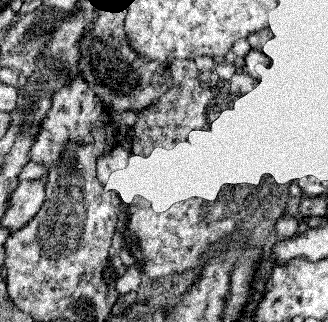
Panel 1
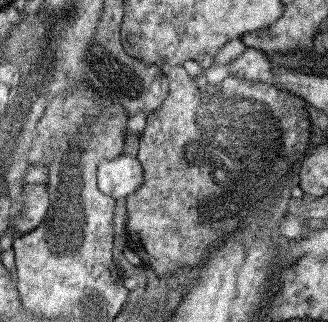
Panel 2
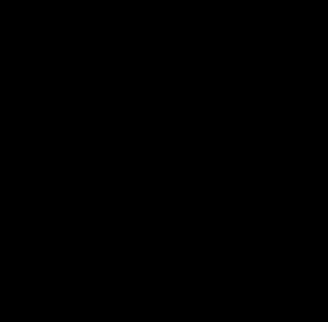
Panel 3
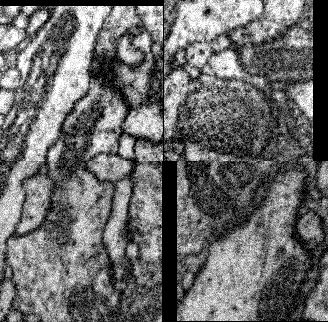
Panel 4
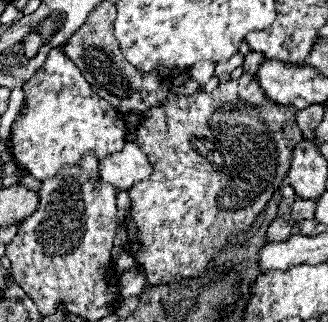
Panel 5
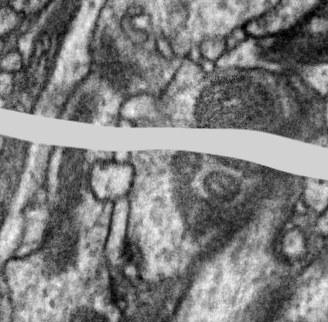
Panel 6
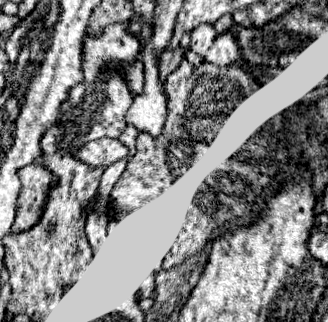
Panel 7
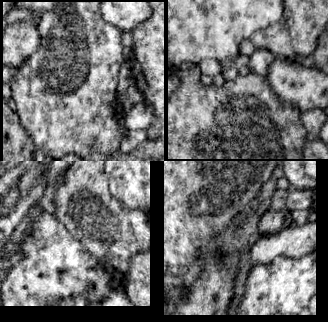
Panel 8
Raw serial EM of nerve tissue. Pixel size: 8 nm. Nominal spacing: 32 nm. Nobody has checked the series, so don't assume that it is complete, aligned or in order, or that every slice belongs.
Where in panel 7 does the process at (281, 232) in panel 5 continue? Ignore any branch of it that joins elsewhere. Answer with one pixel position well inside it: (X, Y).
(321, 247)

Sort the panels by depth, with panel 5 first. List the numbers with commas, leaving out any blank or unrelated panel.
5, 8, 1, 2, 6, 4, 7

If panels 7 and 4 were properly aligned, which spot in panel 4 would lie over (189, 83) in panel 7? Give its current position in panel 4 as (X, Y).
(185, 89)

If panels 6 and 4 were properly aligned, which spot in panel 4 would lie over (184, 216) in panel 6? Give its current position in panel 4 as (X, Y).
(201, 202)

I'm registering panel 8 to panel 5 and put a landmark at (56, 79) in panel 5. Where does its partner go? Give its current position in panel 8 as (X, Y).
(36, 232)

